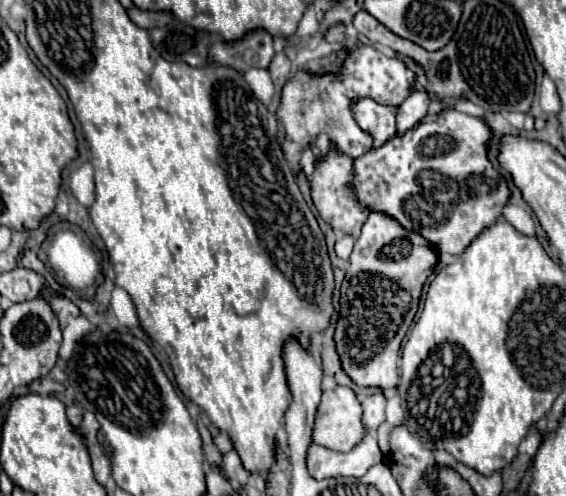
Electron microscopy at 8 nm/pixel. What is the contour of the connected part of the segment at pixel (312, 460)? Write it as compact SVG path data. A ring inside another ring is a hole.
M367 433L359 445L347 453L337 453L311 443L307 447L307 471L313 479L327 477L363 477L373 465L381 463L383 455L375 433Z

